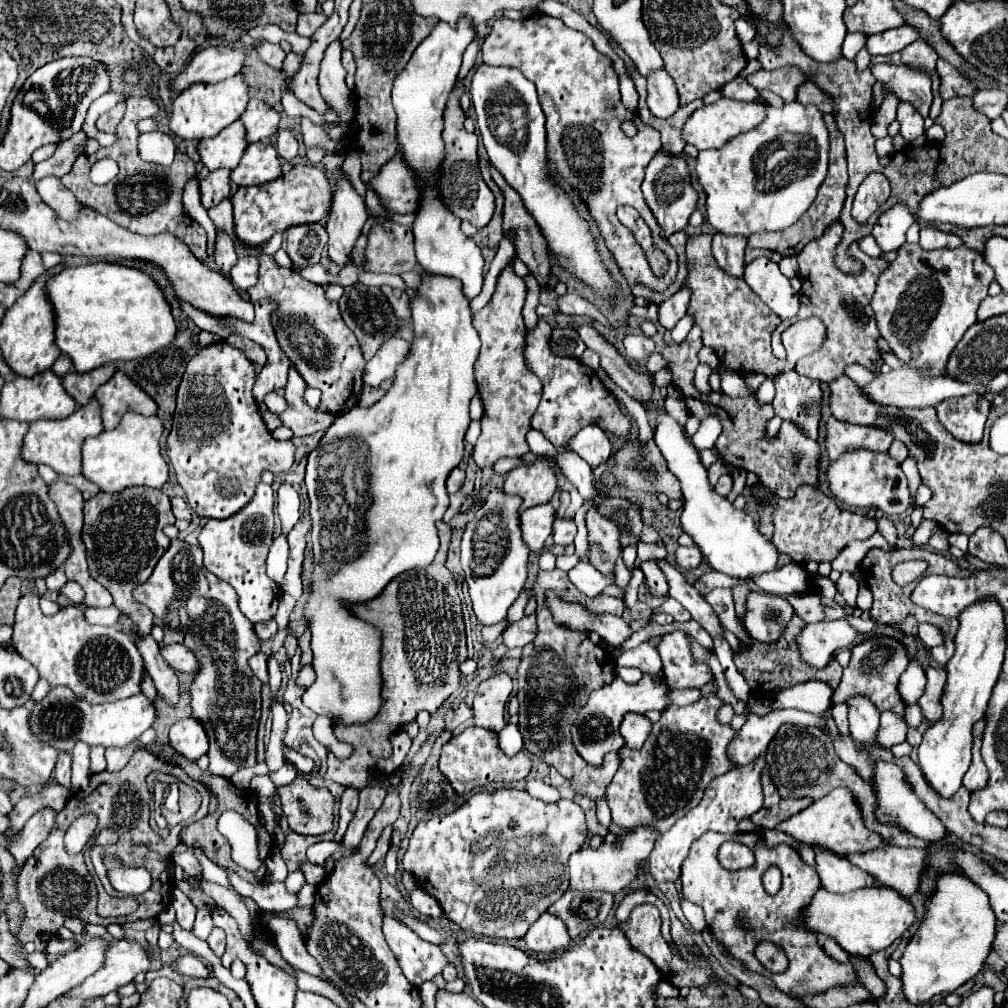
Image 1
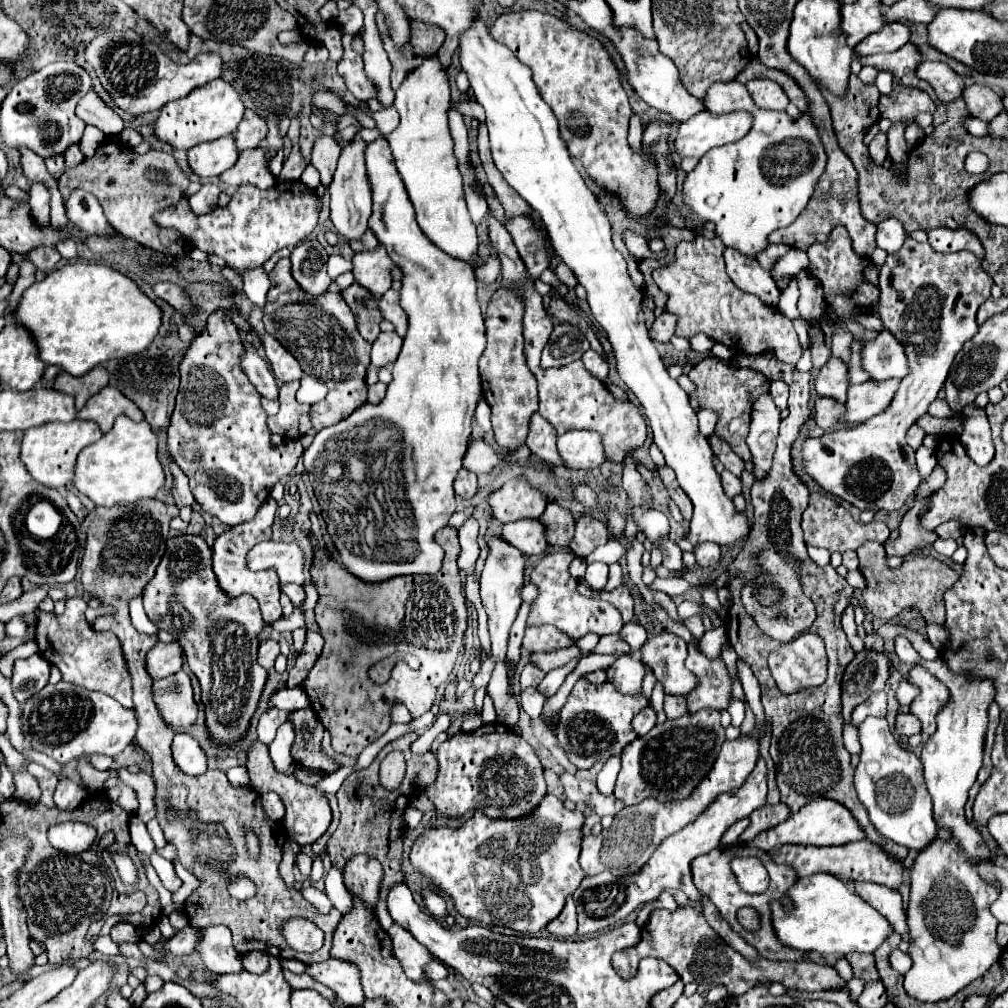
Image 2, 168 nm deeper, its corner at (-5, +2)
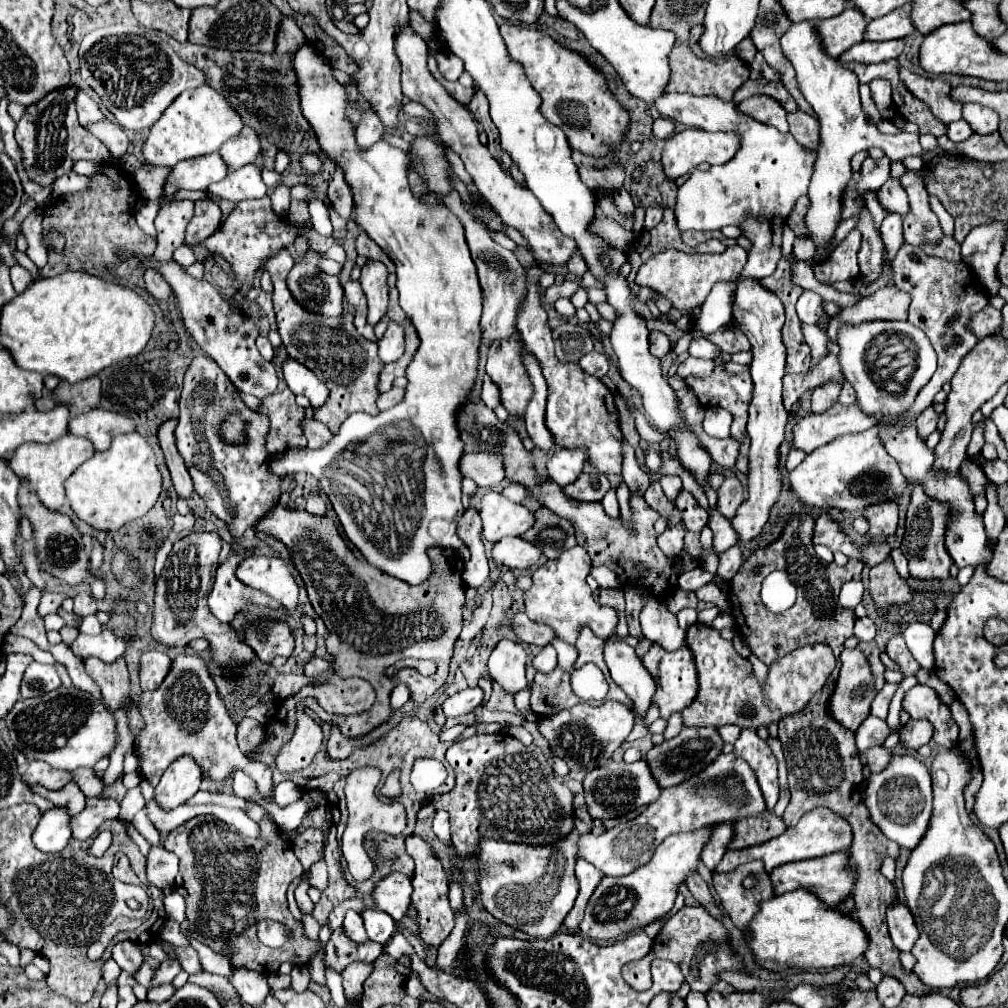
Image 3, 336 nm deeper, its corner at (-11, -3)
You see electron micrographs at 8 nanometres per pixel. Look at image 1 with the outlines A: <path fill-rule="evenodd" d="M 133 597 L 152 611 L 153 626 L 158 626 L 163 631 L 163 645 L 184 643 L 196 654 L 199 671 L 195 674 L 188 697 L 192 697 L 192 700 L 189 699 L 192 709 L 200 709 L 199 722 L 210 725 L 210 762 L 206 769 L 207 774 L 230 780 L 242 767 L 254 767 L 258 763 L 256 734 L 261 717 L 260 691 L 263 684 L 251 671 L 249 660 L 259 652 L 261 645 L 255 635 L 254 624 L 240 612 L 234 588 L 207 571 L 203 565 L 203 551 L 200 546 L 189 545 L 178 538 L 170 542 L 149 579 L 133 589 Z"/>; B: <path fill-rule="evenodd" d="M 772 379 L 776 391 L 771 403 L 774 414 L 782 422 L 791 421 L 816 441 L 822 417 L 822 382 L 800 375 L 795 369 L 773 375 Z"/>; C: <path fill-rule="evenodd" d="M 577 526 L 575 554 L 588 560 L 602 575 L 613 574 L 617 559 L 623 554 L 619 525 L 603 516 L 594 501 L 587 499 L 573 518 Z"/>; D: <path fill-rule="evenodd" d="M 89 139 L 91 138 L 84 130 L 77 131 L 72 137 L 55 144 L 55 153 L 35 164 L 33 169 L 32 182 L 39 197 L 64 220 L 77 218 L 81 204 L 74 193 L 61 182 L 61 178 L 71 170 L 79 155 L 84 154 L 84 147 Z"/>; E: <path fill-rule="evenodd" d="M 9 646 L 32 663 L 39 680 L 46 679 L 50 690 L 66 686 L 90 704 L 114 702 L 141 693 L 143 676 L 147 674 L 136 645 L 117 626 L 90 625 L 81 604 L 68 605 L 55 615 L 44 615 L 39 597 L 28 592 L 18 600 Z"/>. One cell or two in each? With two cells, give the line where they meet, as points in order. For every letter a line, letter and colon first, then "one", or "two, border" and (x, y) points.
A: one
B: one
C: two, border (594, 506), (584, 515), (587, 528), (587, 544), (589, 546), (586, 554), (587, 559)
D: two, border (60, 178), (55, 175), (47, 175), (32, 181)
E: one

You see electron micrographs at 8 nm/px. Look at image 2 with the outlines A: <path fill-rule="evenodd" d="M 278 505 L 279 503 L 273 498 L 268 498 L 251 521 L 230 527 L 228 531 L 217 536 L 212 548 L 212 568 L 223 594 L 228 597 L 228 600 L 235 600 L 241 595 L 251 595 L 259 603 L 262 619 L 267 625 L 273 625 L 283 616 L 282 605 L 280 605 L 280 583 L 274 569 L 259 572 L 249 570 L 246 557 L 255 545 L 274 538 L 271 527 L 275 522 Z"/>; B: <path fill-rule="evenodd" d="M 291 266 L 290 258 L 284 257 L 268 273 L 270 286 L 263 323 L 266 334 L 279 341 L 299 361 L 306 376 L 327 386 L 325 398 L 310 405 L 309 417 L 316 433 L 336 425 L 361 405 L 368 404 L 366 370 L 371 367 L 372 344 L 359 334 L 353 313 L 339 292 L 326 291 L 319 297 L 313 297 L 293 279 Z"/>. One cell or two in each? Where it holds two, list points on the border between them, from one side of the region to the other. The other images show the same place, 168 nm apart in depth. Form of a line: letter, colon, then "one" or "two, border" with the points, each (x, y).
A: one
B: one

